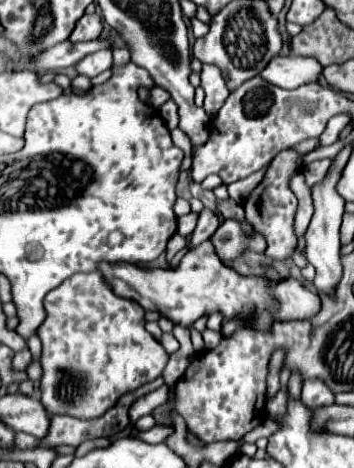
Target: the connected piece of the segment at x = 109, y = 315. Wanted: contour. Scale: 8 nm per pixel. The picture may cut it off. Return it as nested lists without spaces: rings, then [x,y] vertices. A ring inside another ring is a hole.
[[[79,273],[63,281],[57,289],[47,293],[45,301],[45,321],[39,327],[39,337],[43,343],[41,353],[41,397],[45,411],[49,415],[71,415],[77,419],[97,419],[107,409],[111,409],[117,399],[139,385],[145,385],[161,377],[169,353],[161,343],[145,329],[145,309],[131,299],[117,297],[111,293],[111,287],[103,281],[101,273]]]

